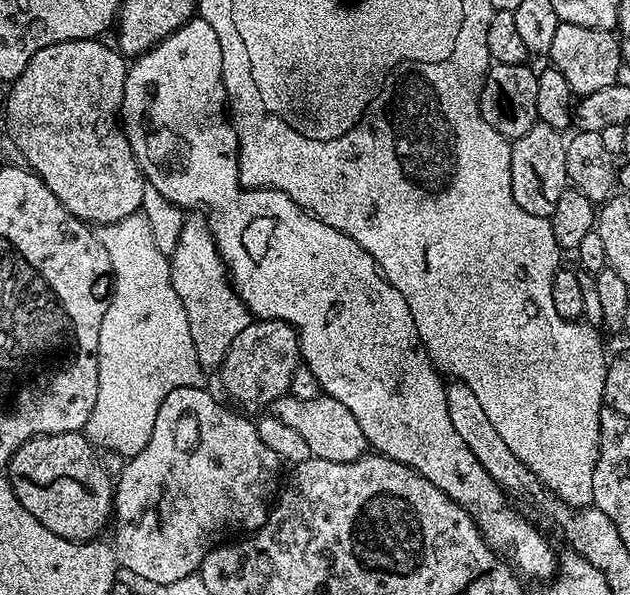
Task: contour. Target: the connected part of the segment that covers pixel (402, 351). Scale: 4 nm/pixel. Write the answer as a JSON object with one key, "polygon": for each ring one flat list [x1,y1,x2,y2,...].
{"polygon":[[200,16,190,18,174,34,168,34,152,50,148,50,145,54,136,55,132,59,125,75,125,99,121,105,123,129,131,148,135,152,135,160,139,164,142,174,145,175,148,185,153,186,158,195,174,207,194,206,197,209,194,211,206,210,204,213,207,215,209,231,213,233,217,250,221,254,221,259,225,261,225,269,232,281,233,289,243,300,245,307,249,309,250,315,254,319,274,318,275,320,283,320,295,327,297,339,301,345,301,362,307,368,311,368,315,380,319,380,322,391,328,397,339,400,339,404,347,404,347,408,351,408,355,420,359,420,359,428,363,428,366,443,376,453,385,454,389,458,407,464,413,470,418,470,424,478,431,480,449,498,458,502,477,521,477,527,481,529,481,535,485,537,489,547,508,559,518,575,524,576,526,579,528,579,527,577,552,579,556,575,559,565,558,555,553,555,548,540,515,507,509,506,510,499,505,491,489,475,487,468,483,468,483,464,479,464,479,460,475,460,475,452,471,452,471,448,467,448,467,444,463,444,459,432,455,432,455,427,451,424,451,415,447,412,446,383,441,382,442,375,432,357,425,351,425,346,422,344,417,331,417,320,411,316,411,308,407,308,407,300,403,300,403,296,386,280,373,257,359,244,355,244,355,240,351,240,351,236,340,234,335,228,331,228,331,224,323,224,323,220,314,218,309,211,304,210,299,204,295,204,295,200,291,200,291,196,287,196,282,190,242,186,239,168,237,167,237,132,233,129,230,119,226,117,227,99,225,86,221,82,222,72,223,52,219,48,219,36,215,36,215,28,211,28,211,24,207,24,207,20]]}

